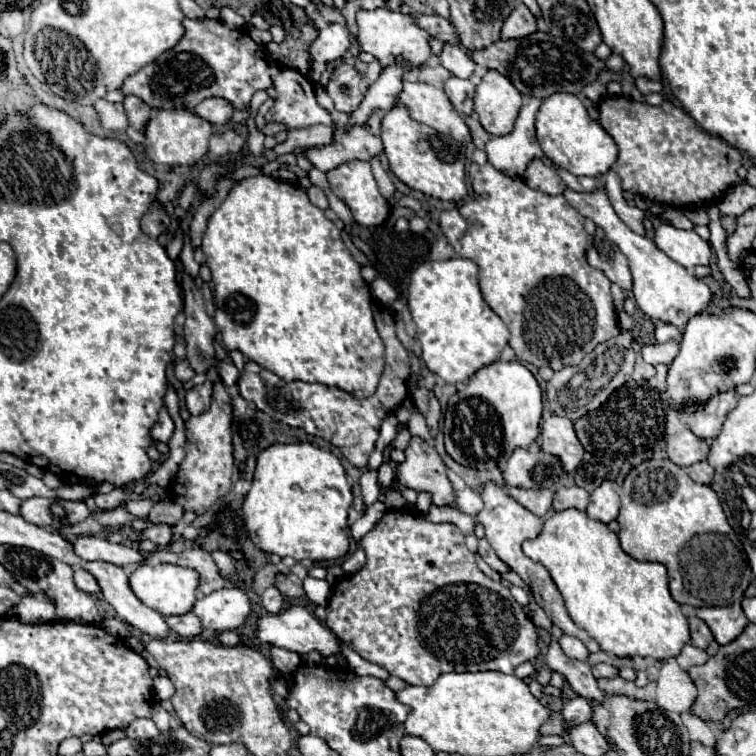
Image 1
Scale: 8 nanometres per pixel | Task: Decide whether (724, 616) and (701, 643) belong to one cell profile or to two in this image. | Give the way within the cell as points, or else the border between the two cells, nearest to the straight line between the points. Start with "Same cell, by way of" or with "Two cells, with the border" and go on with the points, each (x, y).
Two cells, with the border (694, 613), (696, 617), (699, 617), (708, 625), (710, 631), (714, 634), (714, 640)

